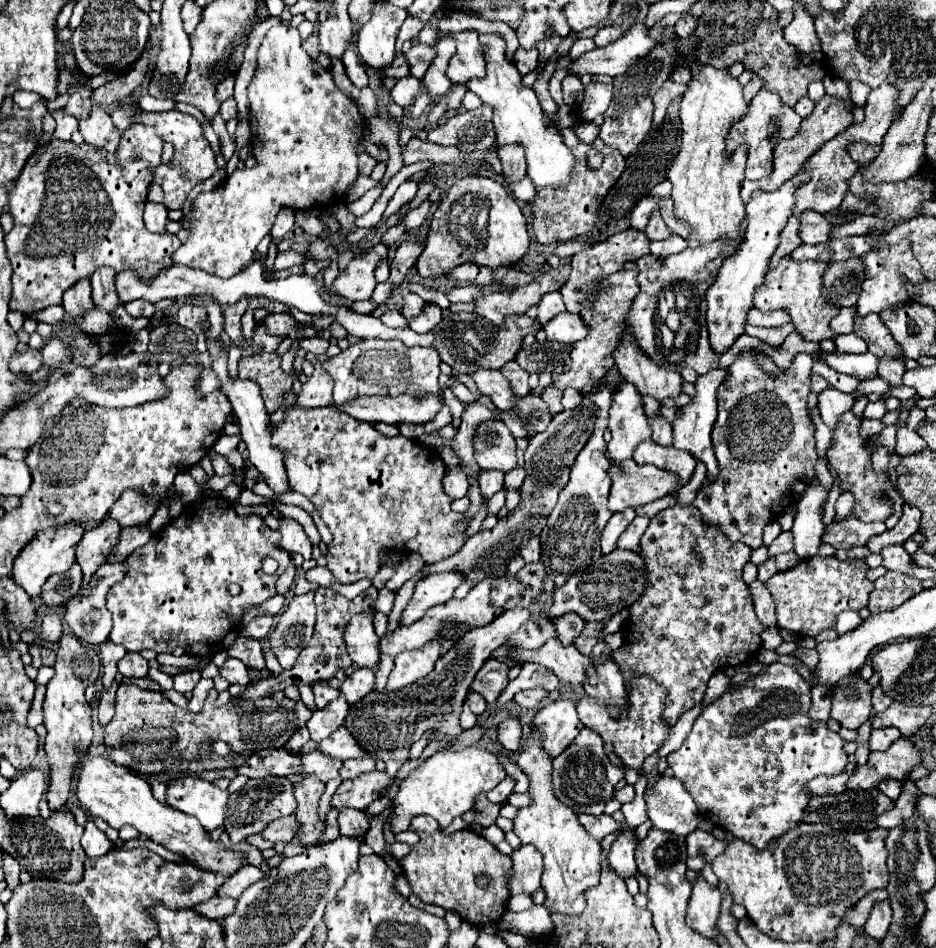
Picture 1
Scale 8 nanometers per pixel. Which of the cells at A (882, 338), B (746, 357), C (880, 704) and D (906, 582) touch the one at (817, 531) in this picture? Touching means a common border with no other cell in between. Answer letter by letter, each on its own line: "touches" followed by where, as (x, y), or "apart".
A: apart
B: touches (802, 494)
C: apart
D: apart

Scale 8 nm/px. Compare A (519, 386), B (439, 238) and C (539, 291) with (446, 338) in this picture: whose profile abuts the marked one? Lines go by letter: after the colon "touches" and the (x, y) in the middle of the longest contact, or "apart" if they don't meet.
A: touches (506, 362)
B: apart
C: touches (495, 323)

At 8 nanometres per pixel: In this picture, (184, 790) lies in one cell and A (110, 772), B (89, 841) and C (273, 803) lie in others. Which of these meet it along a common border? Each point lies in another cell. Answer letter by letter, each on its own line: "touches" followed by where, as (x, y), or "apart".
A: touches (188, 815)
B: apart
C: touches (225, 808)

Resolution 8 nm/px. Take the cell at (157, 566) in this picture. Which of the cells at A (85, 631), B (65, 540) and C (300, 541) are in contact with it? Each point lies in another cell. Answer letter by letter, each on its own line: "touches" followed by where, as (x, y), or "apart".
A: touches (106, 596)
B: apart
C: touches (280, 546)

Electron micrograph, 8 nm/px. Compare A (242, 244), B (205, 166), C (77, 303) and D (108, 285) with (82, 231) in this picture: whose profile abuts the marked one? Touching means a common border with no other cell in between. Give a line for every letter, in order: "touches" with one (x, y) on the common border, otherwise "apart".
A: touches (173, 253)
B: touches (152, 127)
C: touches (71, 287)
D: touches (101, 267)

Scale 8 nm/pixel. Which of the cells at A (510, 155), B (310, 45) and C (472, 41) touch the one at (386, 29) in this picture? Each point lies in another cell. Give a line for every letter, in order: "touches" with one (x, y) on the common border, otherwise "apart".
A: apart
B: apart
C: apart

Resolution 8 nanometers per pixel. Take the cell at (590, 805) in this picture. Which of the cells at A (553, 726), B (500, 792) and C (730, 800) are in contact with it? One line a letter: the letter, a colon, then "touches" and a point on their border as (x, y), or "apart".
A: touches (569, 745)
B: apart
C: apart

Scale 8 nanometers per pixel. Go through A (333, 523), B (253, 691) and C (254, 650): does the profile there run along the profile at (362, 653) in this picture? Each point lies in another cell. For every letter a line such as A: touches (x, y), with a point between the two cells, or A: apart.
A: apart
B: touches (344, 638)
C: apart

